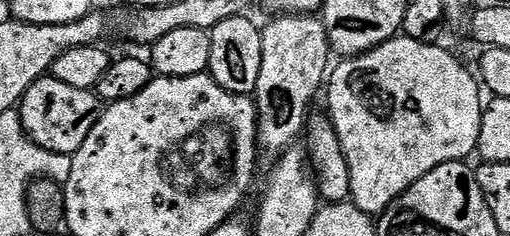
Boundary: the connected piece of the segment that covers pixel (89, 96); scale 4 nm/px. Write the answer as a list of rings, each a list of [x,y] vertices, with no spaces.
[[[46,74],[34,82],[27,90],[19,105],[23,130],[40,148],[60,156],[72,157],[87,142],[87,134],[95,130],[103,111],[103,101],[93,90],[79,90],[59,82],[51,74]]]

